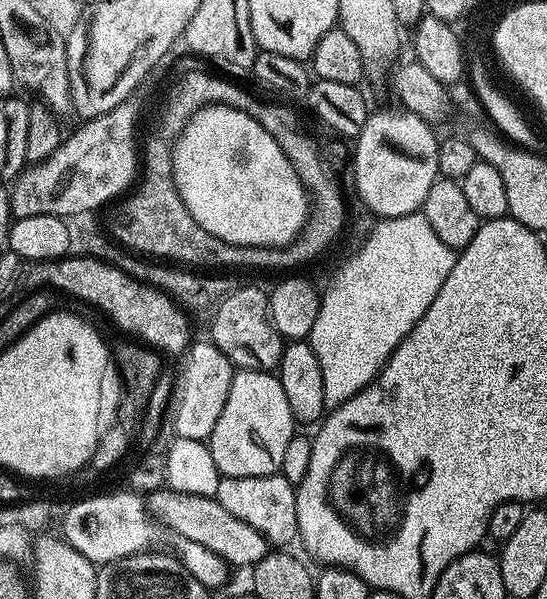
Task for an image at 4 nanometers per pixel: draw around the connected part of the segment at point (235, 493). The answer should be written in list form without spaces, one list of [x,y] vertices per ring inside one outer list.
[[[281,472],[255,477],[222,477],[218,483],[216,500],[224,511],[248,523],[248,527],[256,527],[256,531],[260,531],[260,535],[264,535],[271,546],[290,547],[293,541],[295,544],[299,540],[296,489],[288,483],[288,479],[282,477]]]

